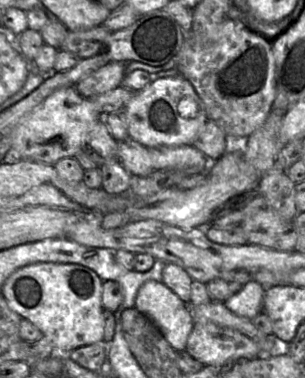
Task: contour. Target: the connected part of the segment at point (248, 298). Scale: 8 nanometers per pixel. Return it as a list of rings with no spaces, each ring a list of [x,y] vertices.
[[[250,281],[223,303],[236,315],[251,320],[263,311],[264,293],[265,289],[260,283]]]

